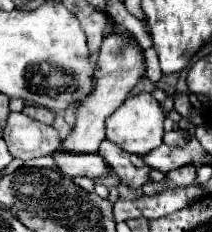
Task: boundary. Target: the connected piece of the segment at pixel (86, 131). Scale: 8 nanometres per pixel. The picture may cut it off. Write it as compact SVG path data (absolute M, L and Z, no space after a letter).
M123 30L111 32L105 36L99 56L97 56L97 70L93 76L93 88L81 100L77 100L75 108L75 126L71 128L69 136L61 140L57 152L97 152L101 140L105 138L105 120L125 102L131 94L135 84L145 76L145 62L143 62L143 48L133 34L125 34Z

